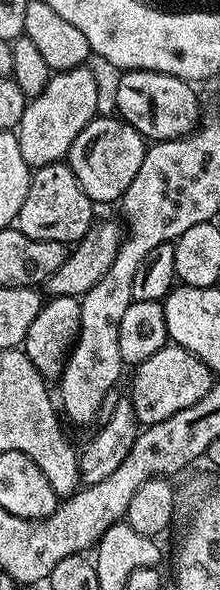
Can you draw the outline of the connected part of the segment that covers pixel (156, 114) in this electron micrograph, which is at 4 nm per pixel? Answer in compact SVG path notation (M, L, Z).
M124 70L118 75L119 83L115 86L115 106L118 115L131 127L137 128L148 141L164 142L169 139L183 138L198 126L202 112L199 98L195 95L196 87L184 78L169 76L169 72L149 72L148 70Z

